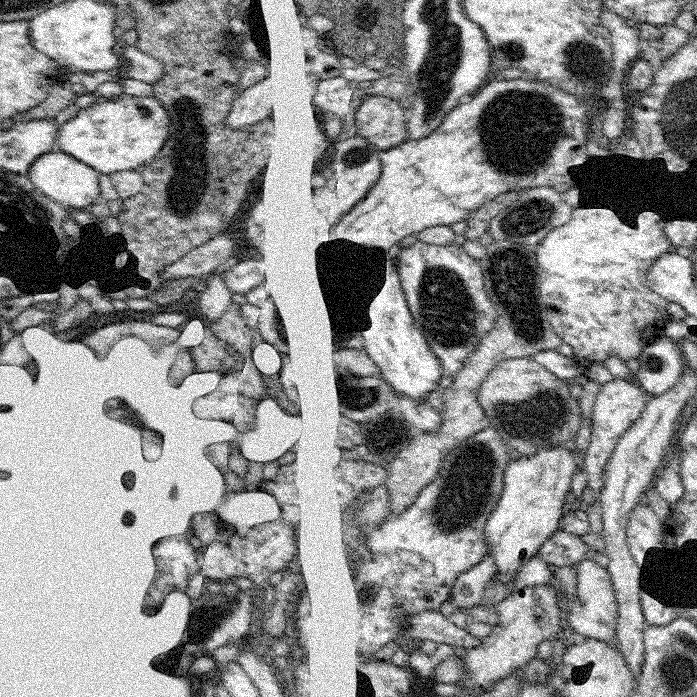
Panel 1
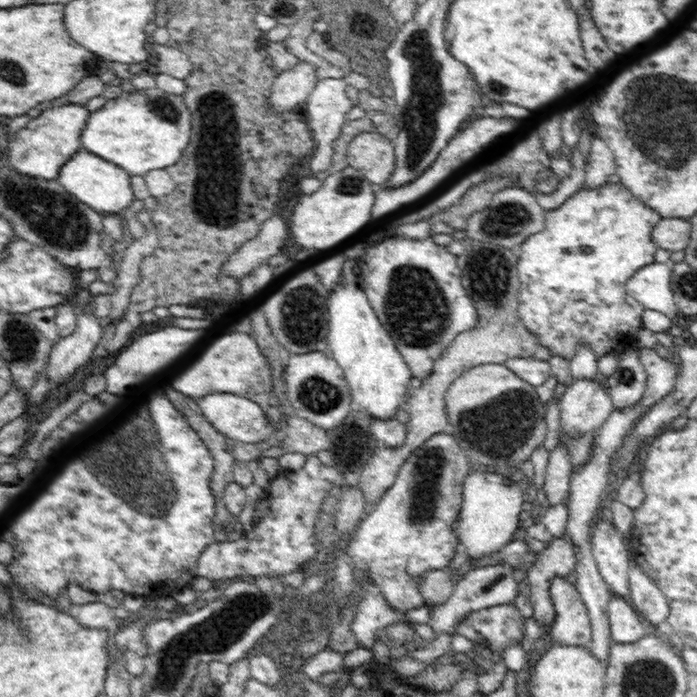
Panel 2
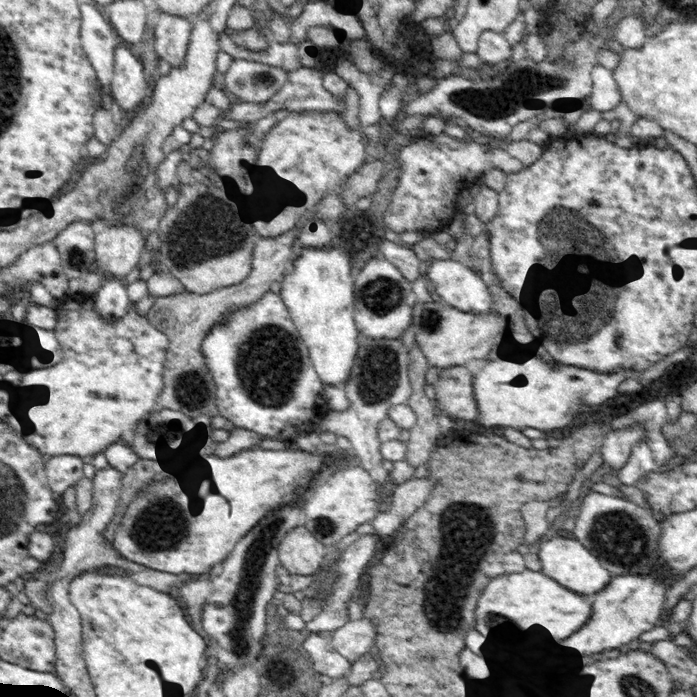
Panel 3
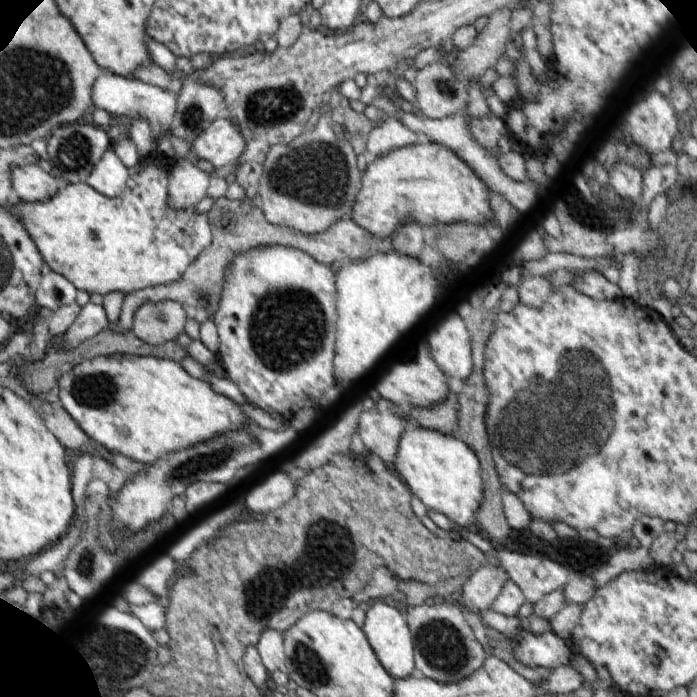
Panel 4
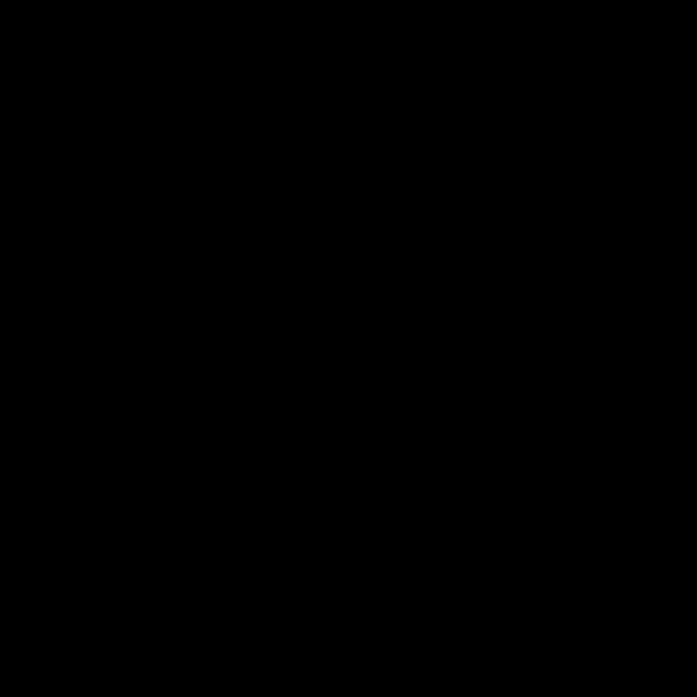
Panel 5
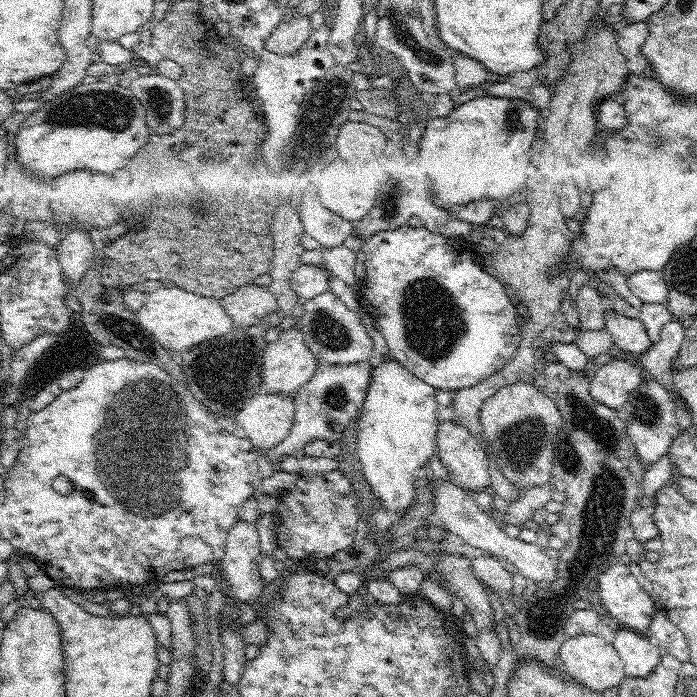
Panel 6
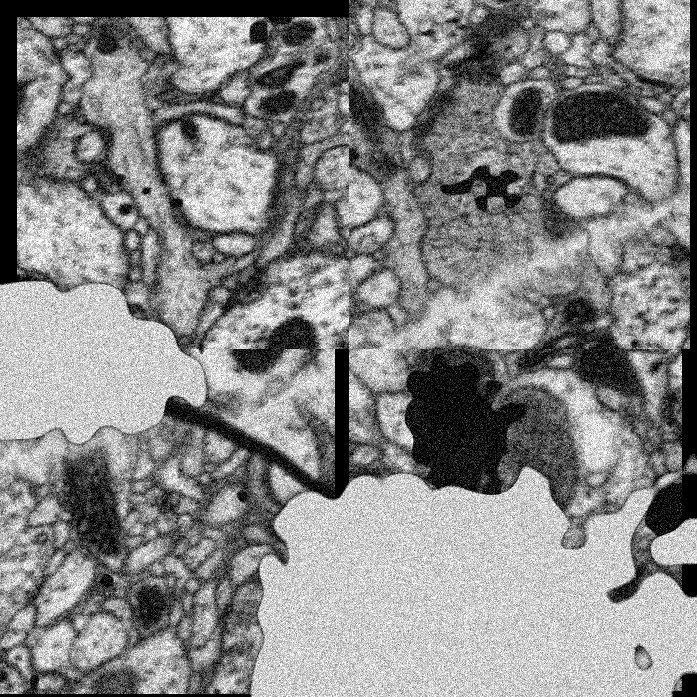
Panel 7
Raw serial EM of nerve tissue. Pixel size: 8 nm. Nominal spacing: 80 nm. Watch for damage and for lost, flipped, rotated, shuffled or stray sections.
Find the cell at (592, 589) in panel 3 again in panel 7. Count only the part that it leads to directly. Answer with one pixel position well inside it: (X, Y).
(584, 197)

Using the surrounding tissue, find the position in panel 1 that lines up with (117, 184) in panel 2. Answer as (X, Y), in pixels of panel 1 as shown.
(88, 185)

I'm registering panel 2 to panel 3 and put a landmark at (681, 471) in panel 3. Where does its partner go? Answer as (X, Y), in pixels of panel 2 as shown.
(17, 308)

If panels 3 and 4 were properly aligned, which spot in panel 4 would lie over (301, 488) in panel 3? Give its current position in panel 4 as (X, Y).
(247, 452)

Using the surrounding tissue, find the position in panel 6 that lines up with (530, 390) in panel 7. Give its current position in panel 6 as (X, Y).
(146, 380)

